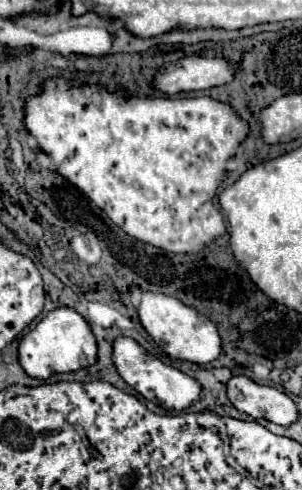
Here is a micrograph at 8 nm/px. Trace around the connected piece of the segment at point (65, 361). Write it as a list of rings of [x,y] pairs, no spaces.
[[[57,308],[49,312],[29,334],[23,336],[19,344],[19,362],[23,370],[33,376],[47,380],[53,374],[77,372],[81,368],[93,366],[97,362],[97,340],[87,324],[87,320],[73,308]]]

